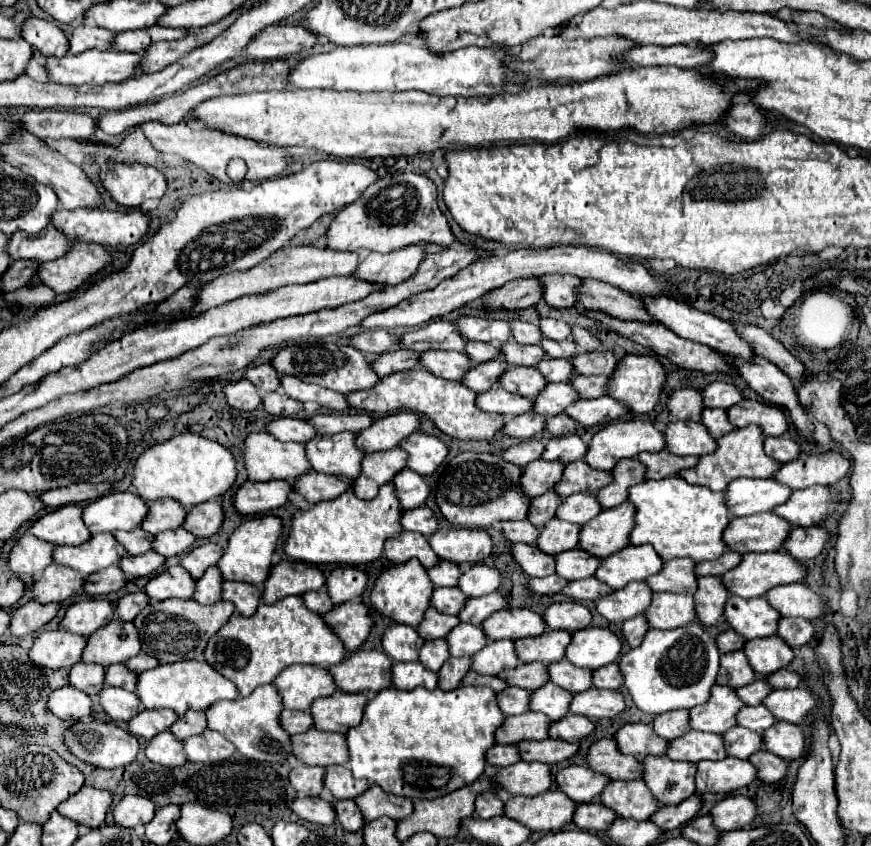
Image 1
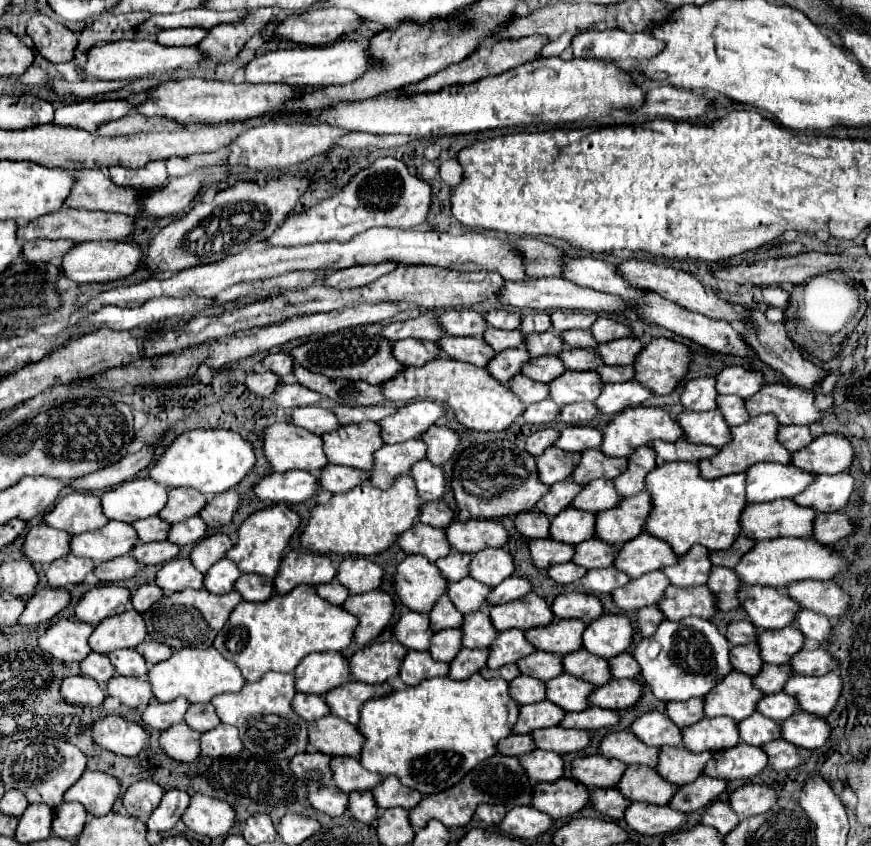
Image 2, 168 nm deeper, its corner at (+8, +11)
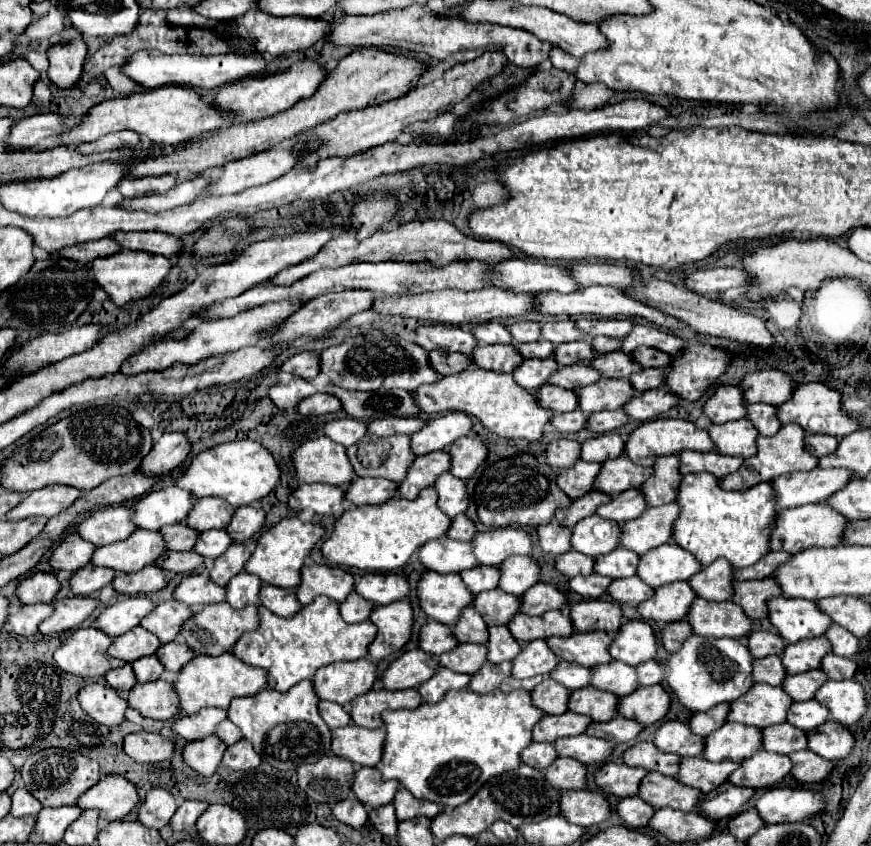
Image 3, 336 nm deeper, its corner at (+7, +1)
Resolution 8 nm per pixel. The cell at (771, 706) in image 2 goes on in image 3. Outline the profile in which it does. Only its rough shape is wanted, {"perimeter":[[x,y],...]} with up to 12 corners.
{"perimeter":[[813,699],[793,703],[787,723],[811,731],[829,719],[829,711]]}

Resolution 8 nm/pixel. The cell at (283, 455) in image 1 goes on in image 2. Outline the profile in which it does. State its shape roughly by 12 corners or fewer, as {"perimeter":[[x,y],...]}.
{"perimeter":[[292,423],[264,431],[280,473],[318,475],[330,463],[322,437]]}

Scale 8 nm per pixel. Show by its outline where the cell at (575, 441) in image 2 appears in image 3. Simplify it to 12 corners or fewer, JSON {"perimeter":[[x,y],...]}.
{"perimeter":[[619,433],[585,439],[580,459],[603,463],[623,453]]}

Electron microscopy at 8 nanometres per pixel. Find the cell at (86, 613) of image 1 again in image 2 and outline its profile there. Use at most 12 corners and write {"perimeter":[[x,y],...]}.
{"perimeter":[[118,585],[90,589],[76,607],[94,625],[120,615],[130,591]]}

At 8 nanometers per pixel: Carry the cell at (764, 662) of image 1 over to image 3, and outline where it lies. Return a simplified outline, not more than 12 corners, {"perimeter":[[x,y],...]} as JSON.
{"perimeter":[[825,637],[797,641],[781,653],[789,675],[817,669],[829,653]]}

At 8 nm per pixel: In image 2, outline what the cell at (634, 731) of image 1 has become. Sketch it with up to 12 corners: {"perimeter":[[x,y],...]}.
{"perimeter":[[644,713],[632,733],[648,745],[682,745],[664,713]]}

